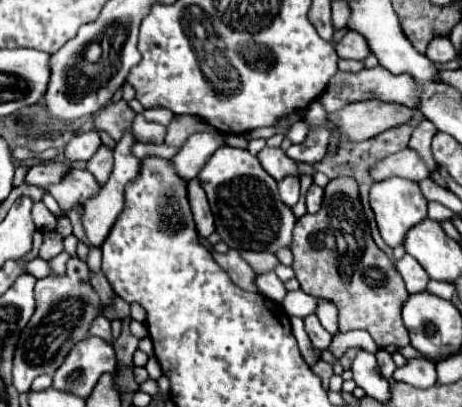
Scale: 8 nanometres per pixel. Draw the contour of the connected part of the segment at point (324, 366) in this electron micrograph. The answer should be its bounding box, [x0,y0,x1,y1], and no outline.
[311,360,333,390]

